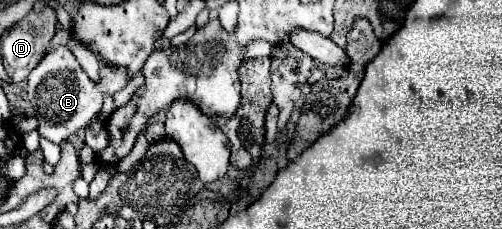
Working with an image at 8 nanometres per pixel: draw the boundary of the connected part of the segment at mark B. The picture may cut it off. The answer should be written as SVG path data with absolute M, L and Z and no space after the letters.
M64 46L52 48L40 60L40 64L28 74L26 94L28 94L30 104L34 106L36 118L40 122L38 134L54 144L68 140L68 136L76 134L78 130L84 130L86 126L90 126L94 122L96 114L102 108L102 94L106 94L108 90L110 90L110 94L114 94L130 82L126 72L122 72L118 68L106 68L104 64L100 64L100 76L102 76L102 82L94 84L86 76L84 70L68 70L68 58L64 58Z

